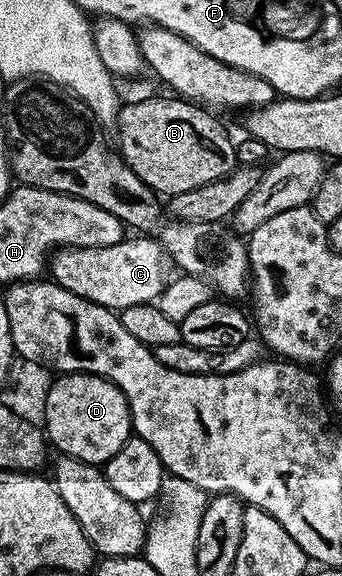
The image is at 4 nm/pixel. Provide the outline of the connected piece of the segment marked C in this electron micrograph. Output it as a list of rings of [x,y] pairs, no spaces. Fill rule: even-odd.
[[[129,235],[111,247],[58,249],[52,254],[47,269],[52,280],[67,291],[120,311],[136,305],[156,302],[167,284],[167,254],[158,241],[148,235]],[[53,272],[53,273],[52,273]]]

